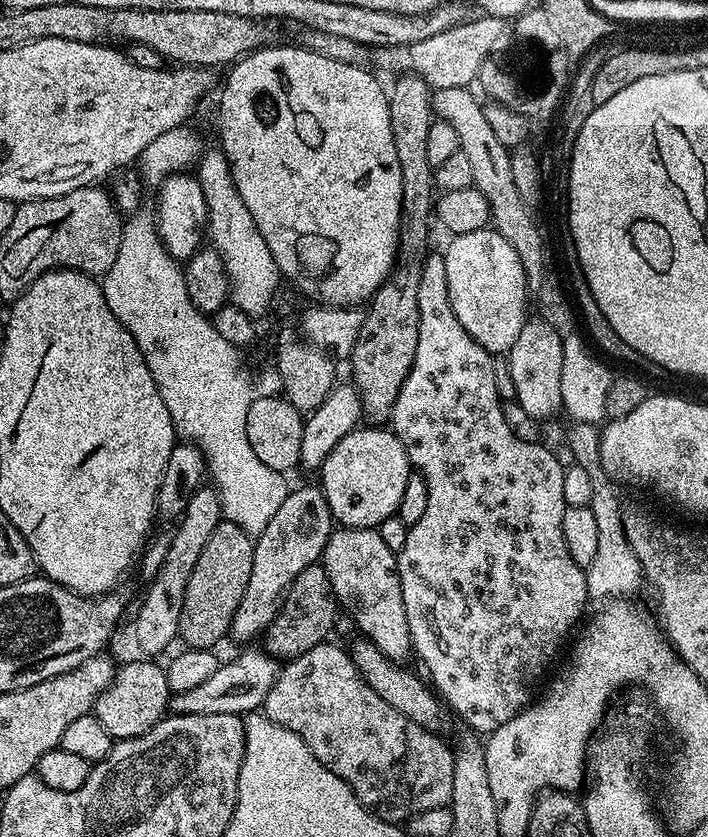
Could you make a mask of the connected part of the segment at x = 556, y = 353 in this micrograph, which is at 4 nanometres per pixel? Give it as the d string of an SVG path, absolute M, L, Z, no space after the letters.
M544 318L529 319L522 326L522 334L518 334L514 346L506 353L508 360L508 380L512 383L511 395L526 410L530 418L545 422L557 411L563 409L561 391L563 342Z

